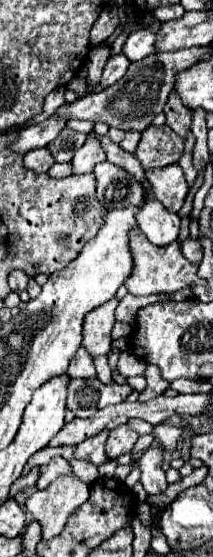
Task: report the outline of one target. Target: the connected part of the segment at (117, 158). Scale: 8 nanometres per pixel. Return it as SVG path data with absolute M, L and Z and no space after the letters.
M98 136L98 142L102 144L108 162L112 162L112 164L124 168L126 172L130 172L132 176L136 176L136 178L146 186L146 198L148 198L148 196L150 196L150 184L148 184L148 180L146 180L146 176L144 176L144 168L142 168L142 164L138 162L138 158L136 158L134 154L126 152L126 150L122 150L122 148L116 146L114 142L110 142L110 138L106 138L106 136Z

